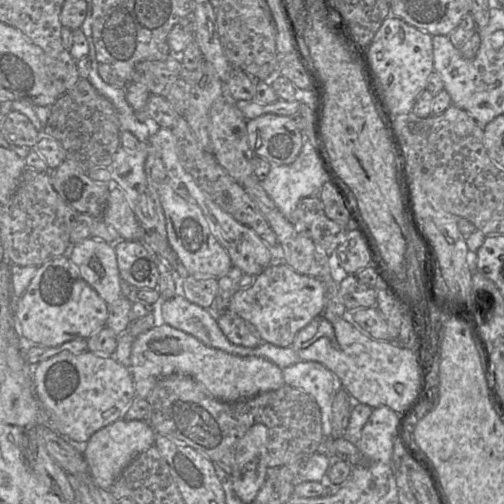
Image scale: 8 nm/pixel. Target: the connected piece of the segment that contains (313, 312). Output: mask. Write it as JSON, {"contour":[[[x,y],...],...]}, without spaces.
{"contour":[[[270,264],[248,288],[239,289],[232,296],[228,310],[249,322],[262,342],[289,347],[296,334],[323,313],[327,293],[322,280],[299,274],[286,264]]]}

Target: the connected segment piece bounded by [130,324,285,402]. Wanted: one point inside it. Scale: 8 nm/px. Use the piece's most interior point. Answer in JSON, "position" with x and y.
{"position":[162,351]}

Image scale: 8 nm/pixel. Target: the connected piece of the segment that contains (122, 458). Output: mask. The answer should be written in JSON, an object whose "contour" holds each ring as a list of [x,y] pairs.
{"contour":[[[120,419],[94,433],[88,442],[81,447],[93,483],[103,490],[108,490],[122,471],[140,453],[154,446],[156,434],[148,422],[126,421],[124,419]]]}

